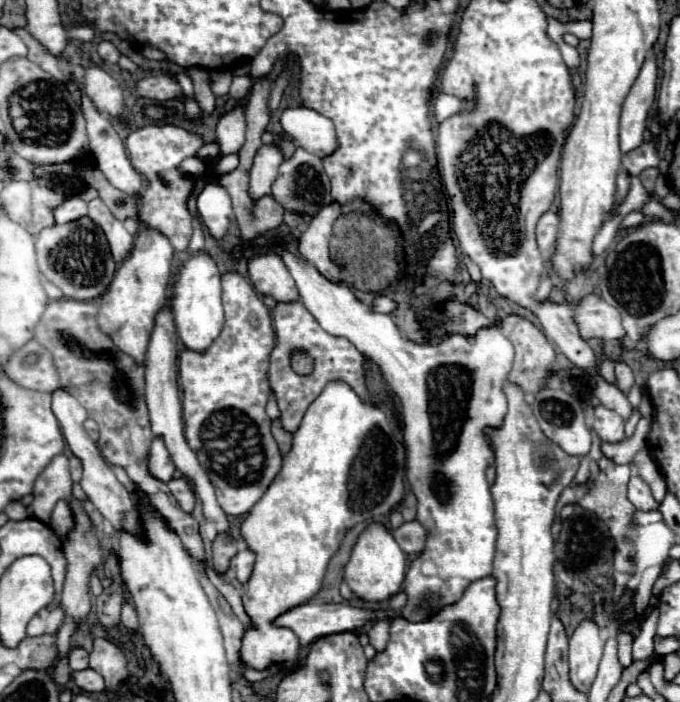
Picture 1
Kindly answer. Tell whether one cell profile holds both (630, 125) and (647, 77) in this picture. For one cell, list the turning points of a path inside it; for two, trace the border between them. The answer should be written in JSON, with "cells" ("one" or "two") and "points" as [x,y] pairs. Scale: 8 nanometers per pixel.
{"cells":"one","points":[[632,102]]}

